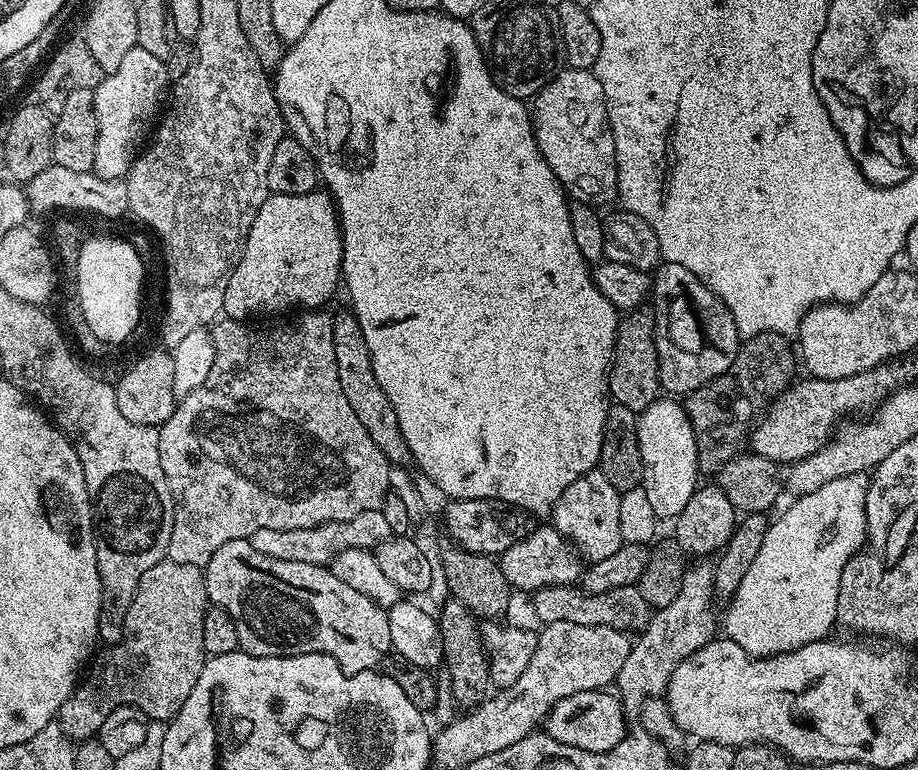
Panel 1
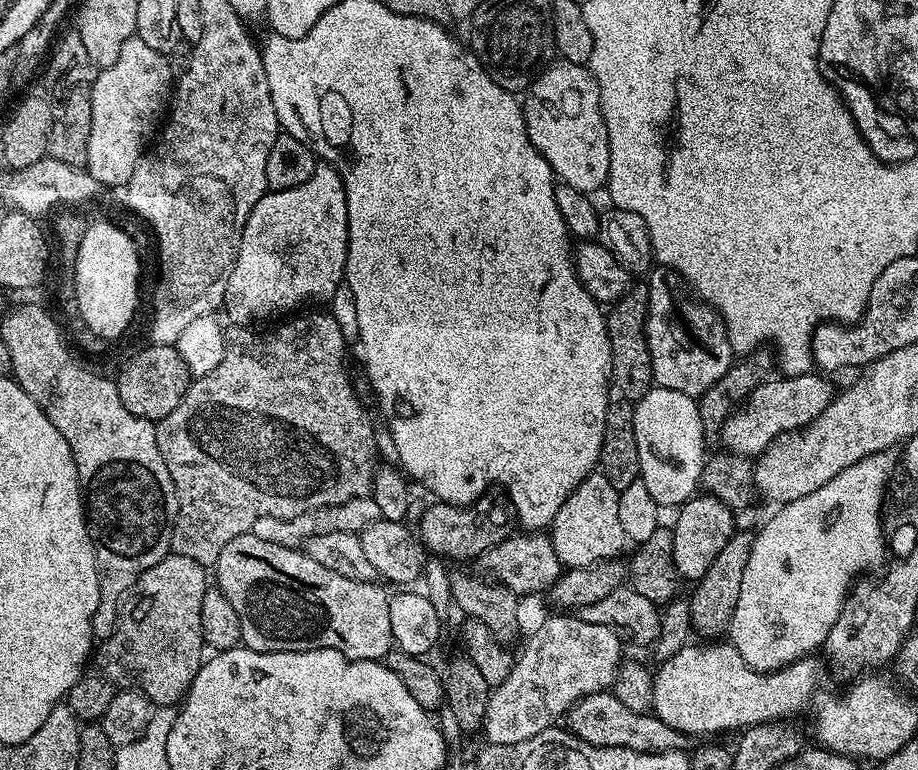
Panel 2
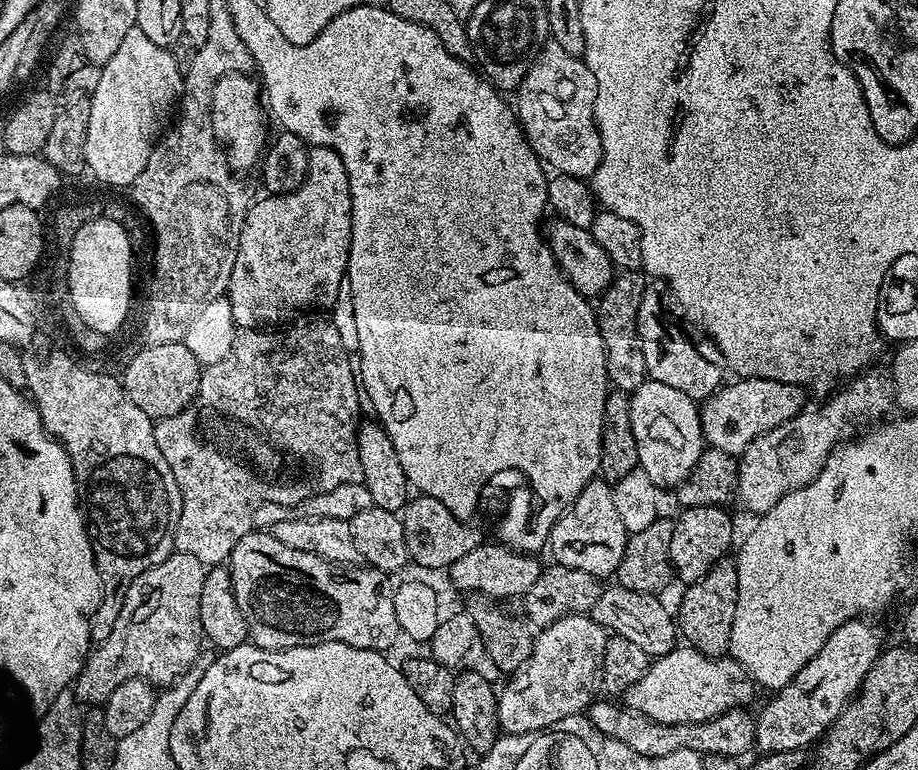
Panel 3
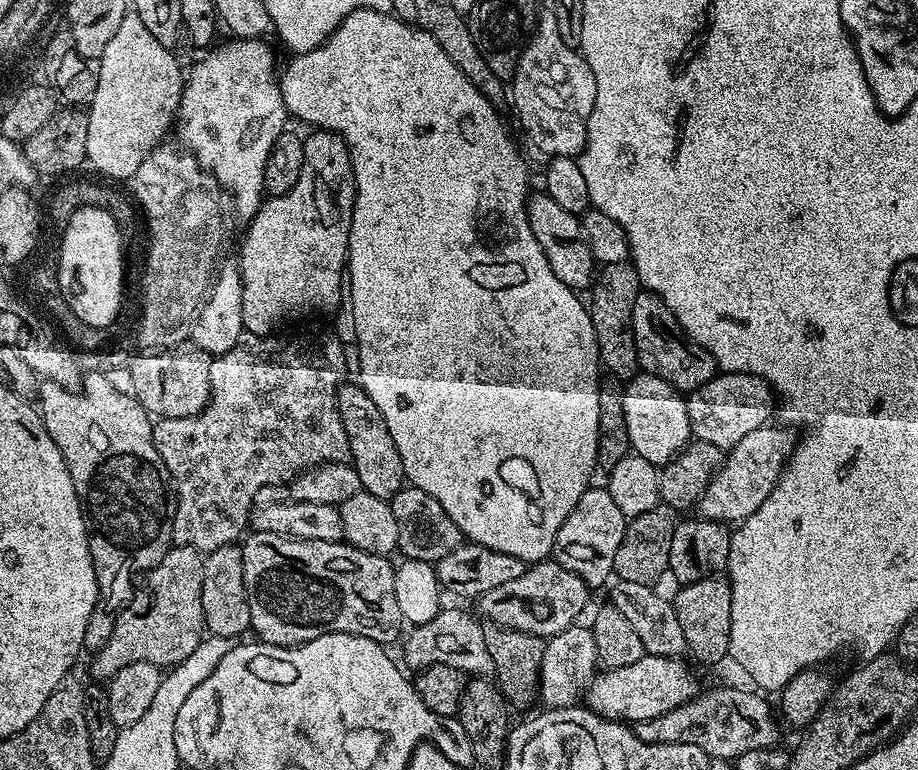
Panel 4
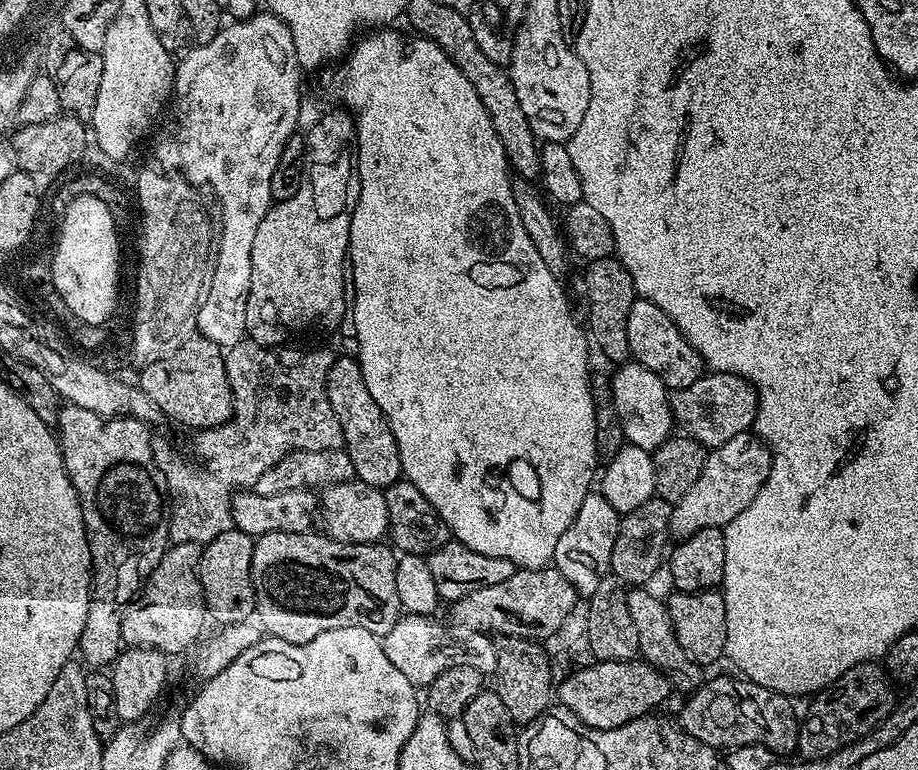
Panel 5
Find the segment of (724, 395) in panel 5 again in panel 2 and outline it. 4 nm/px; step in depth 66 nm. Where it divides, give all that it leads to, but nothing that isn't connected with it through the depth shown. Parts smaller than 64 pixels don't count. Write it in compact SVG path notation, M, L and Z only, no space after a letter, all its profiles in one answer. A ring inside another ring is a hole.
M809 374L779 379L769 378L759 384L719 425L720 436L728 447L725 449L731 455L758 458L779 436L784 436L787 432L798 432L814 422L814 418L818 418L818 414L822 414L822 410L826 410L826 406L832 401L834 387L828 381L831 379L823 375Z

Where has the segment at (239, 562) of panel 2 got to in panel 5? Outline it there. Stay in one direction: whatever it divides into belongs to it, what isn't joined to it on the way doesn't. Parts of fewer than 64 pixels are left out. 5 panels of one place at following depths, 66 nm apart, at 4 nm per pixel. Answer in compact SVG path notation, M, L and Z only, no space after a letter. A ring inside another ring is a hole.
M271 532L255 537L252 559L255 619L260 621L268 636L291 644L305 644L326 630L338 630L342 626L362 626L362 630L370 630L383 638L402 620L396 581L397 553L384 542L347 544L317 532Z

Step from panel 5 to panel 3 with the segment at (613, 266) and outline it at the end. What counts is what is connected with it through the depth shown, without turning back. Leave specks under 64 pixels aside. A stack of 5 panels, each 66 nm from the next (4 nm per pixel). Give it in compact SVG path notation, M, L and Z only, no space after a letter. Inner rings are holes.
M620 270L615 273L610 286L595 301L594 311L598 330L606 350L606 370L608 382L613 389L631 394L648 379L646 358L642 358L642 346L636 337L638 322L638 302L646 287L646 276L640 270Z

